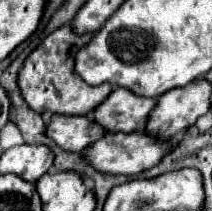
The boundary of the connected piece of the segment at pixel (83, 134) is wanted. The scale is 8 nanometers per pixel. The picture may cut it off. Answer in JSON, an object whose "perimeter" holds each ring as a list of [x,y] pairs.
{"perimeter":[[[53,115],[45,129],[45,135],[53,139],[61,149],[79,153],[79,145],[87,147],[87,143],[103,137],[103,131],[99,131],[99,127],[95,127],[95,123],[91,123],[91,119],[85,115]]]}

